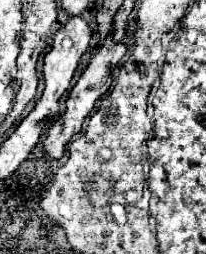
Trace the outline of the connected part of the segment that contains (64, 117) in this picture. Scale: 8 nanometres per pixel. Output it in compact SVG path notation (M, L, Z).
M114 32L108 34L108 38L104 40L104 44L100 48L100 52L90 60L88 68L82 72L80 80L70 90L68 100L66 100L66 112L62 112L60 118L46 132L46 140L44 140L44 156L46 156L46 160L60 160L64 156L66 142L70 142L72 136L76 136L82 130L82 124L84 124L86 116L92 112L96 100L110 88L110 84L112 84L112 70L114 70L114 66L120 64L122 56L126 54L126 48L128 46L124 42L116 42L114 40Z

